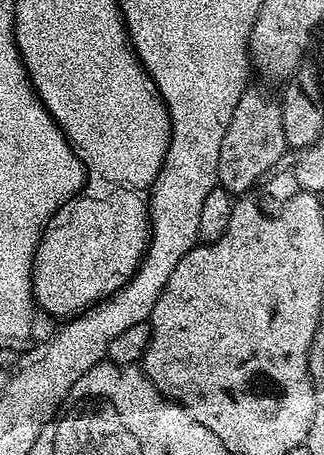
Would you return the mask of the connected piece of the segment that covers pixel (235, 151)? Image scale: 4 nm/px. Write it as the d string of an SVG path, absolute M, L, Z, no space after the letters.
M249 86L242 98L238 98L238 106L234 106L234 118L230 118L230 126L226 126L226 138L222 138L222 154L218 154L219 187L233 194L251 193L277 167L275 164L283 158L288 148L286 134L282 130L280 103L281 101L272 97L266 89L256 86Z

